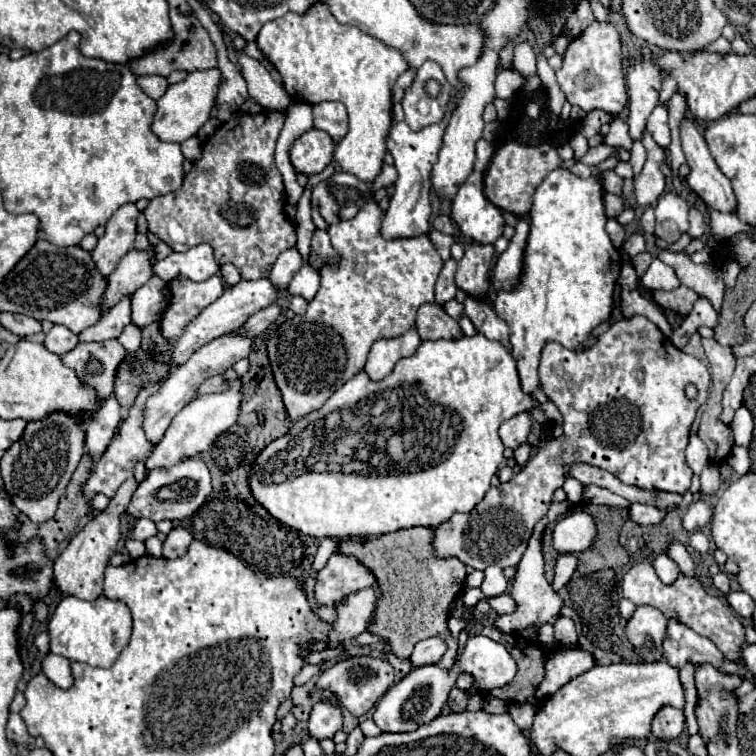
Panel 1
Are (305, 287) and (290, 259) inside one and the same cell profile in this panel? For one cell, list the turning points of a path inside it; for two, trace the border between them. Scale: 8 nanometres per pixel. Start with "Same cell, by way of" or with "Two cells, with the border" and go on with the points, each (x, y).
Two cells, with the border (287, 287), (294, 278), (294, 275), (305, 264)

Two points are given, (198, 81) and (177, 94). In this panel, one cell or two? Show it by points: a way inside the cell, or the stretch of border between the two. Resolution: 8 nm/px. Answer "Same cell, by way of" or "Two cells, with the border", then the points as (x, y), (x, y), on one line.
Same cell, by way of (187, 86)

